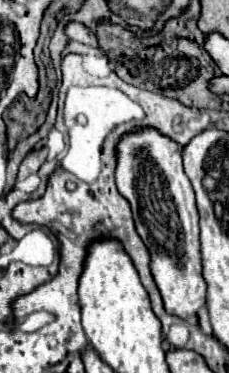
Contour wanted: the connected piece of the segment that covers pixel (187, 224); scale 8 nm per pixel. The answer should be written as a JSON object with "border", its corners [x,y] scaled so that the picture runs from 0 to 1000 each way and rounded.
{"border":[[[629,340],[594,351],[559,351],[524,367],[507,389],[507,501],[524,523],[568,544],[576,582],[611,641],[629,646],[655,678],[655,721],[672,753],[707,786],[716,828],[742,845],[769,845],[803,861],[865,850],[865,834],[900,812],[900,753],[882,743],[882,684],[873,684],[873,614],[865,614],[865,566],[847,544],[847,512],[803,469],[786,389],[725,367],[681,340]]]}

